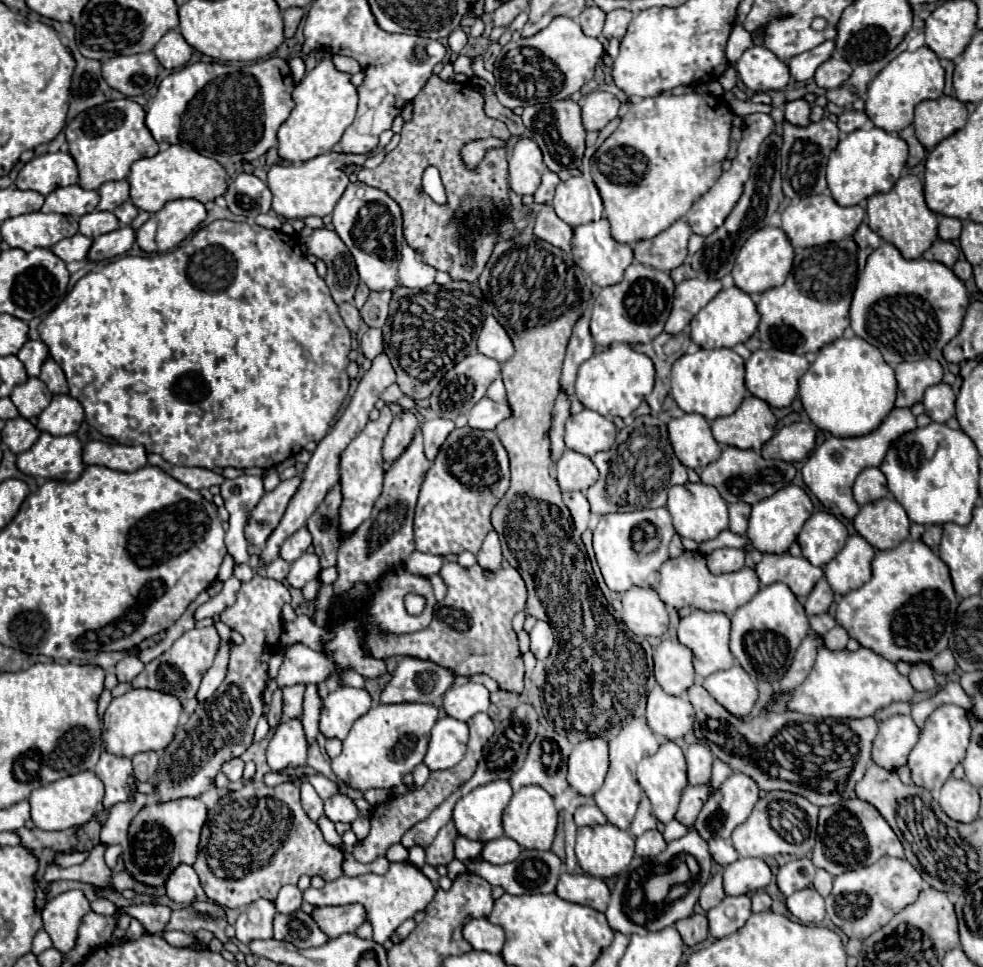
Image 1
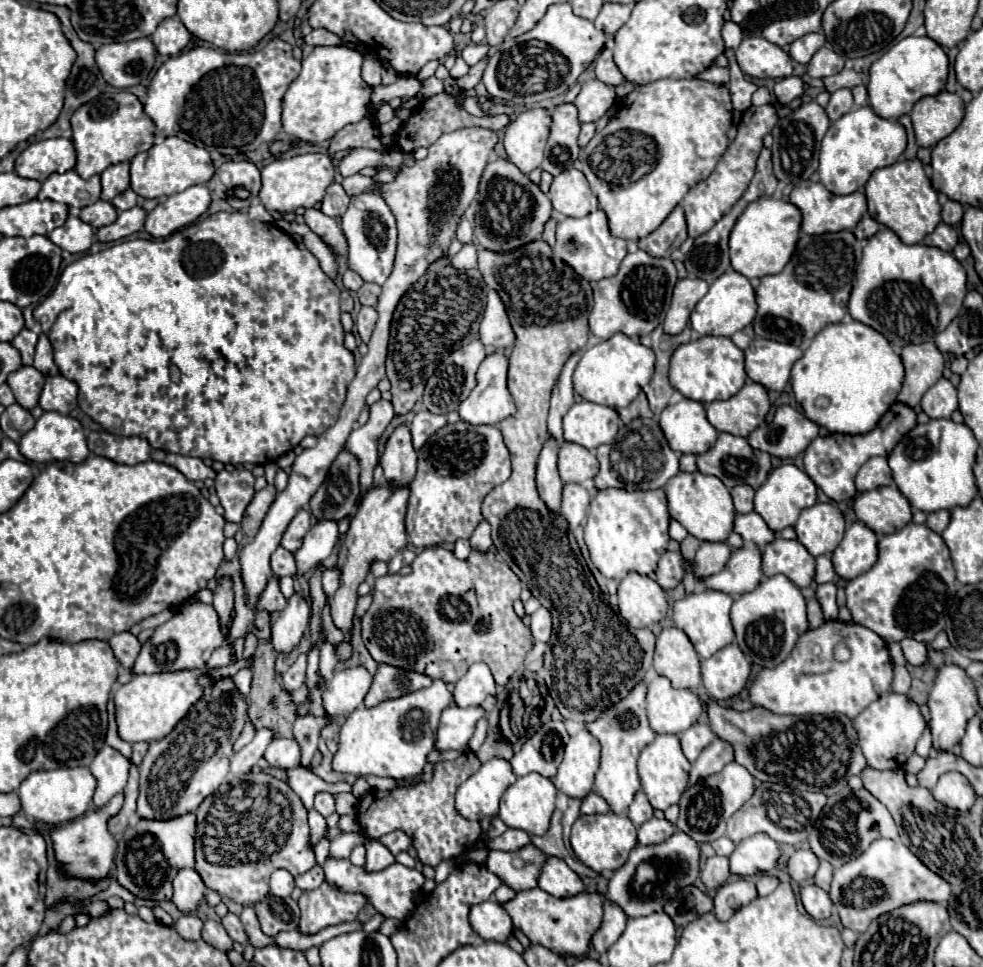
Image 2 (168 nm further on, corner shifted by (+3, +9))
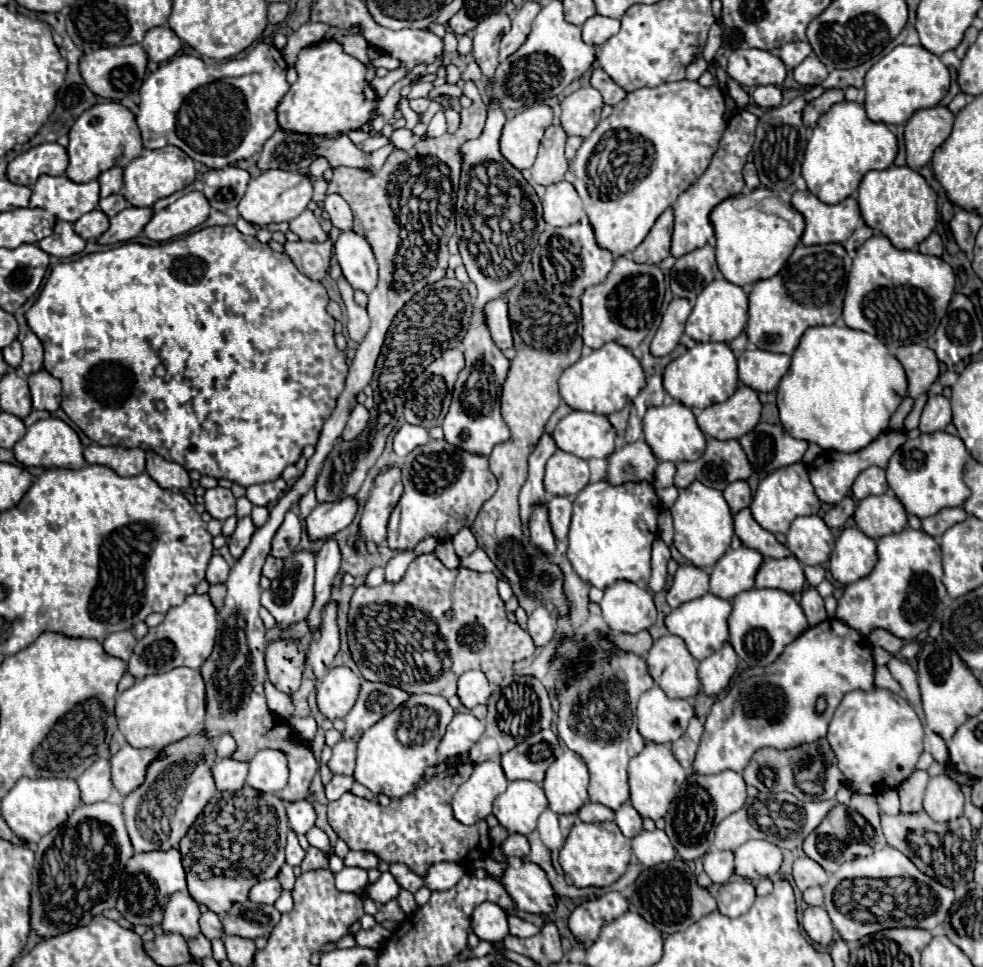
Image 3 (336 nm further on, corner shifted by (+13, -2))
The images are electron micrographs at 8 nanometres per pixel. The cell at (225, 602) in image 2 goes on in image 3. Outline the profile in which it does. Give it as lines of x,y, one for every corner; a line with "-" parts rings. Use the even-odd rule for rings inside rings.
214,554
214,556
212,556
212,560
210,560
210,564
208,564
206,580
208,580
210,584
216,584
216,582
226,582
228,572
230,572
228,562
226,562
220,554

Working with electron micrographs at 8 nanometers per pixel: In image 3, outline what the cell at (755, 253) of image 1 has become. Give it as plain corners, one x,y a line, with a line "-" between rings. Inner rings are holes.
754,188
740,192
722,200
710,212
710,222
716,236
716,262
722,276
732,284
754,284
778,274
802,238
804,216
790,204
786,214
784,204
778,204
774,194
770,196
768,192
772,190

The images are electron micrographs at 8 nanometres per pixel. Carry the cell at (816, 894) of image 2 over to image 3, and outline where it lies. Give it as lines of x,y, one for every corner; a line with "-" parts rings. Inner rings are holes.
806,908
804,916
802,916
802,926
808,932
808,936
814,942
818,942
822,948
830,946
834,928
832,928
832,922
824,908

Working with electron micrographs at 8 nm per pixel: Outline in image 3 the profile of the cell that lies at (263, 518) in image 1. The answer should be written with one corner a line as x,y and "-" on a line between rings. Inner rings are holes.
250,518
238,520
238,526
236,526
234,534
228,538
228,548
230,548
230,554
232,554
234,560
238,560
238,558
244,554
244,550
246,550
248,544
250,544
250,538
252,538
254,530
256,530
256,528
254,528
254,524
252,524

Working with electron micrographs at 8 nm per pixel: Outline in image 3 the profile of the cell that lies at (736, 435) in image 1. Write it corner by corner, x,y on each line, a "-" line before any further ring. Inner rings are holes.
740,384
726,402
704,408
698,414
698,426
704,434
718,440
740,438
754,430
760,420
760,410
762,404
758,400
758,392

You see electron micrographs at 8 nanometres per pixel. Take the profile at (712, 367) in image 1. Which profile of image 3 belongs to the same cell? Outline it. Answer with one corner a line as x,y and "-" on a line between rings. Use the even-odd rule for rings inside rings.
706,342
688,348
680,358
672,360
664,372
664,390
678,402
686,404
688,408
706,408
710,404
722,402
734,394
738,386
738,370
736,358
728,344

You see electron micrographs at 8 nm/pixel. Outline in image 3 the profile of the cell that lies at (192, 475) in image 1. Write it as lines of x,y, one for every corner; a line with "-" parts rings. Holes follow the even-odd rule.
148,450
146,452
146,472
162,486
170,490
184,490
190,486
188,472
174,462
164,460
160,454

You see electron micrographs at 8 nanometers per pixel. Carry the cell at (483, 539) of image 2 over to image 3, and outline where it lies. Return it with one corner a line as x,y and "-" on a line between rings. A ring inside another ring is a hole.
470,528
458,530
450,540
452,540
452,544
454,544
454,550
456,550
458,558
466,558
466,556
470,556
470,554
478,548
476,538
474,538
474,534
470,532

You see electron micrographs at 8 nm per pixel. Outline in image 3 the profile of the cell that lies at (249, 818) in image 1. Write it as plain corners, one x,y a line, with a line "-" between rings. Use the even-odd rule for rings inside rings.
244,786
238,790
238,794
230,792
218,792
204,808
204,812
196,818
190,832
180,842
180,854
182,864
186,870
188,880
188,894
198,902
204,904
208,910
216,912
218,916
224,916
232,904
246,902
248,890
266,878
276,878
282,864
284,864
284,848
286,848
286,832
288,832
288,820
284,802
274,794
258,792
250,786

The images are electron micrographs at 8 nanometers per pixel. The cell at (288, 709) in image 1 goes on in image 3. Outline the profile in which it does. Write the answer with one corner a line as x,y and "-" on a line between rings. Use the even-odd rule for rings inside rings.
272,640
266,646
268,678
276,690
292,694
300,688
306,648
298,640

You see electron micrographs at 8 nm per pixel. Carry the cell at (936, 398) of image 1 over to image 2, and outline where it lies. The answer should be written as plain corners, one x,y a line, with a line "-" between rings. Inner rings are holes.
942,377
936,385
932,385
924,397
922,397
922,409
930,419
940,419
940,417
950,417
952,411
958,407
958,397
956,397
956,387

